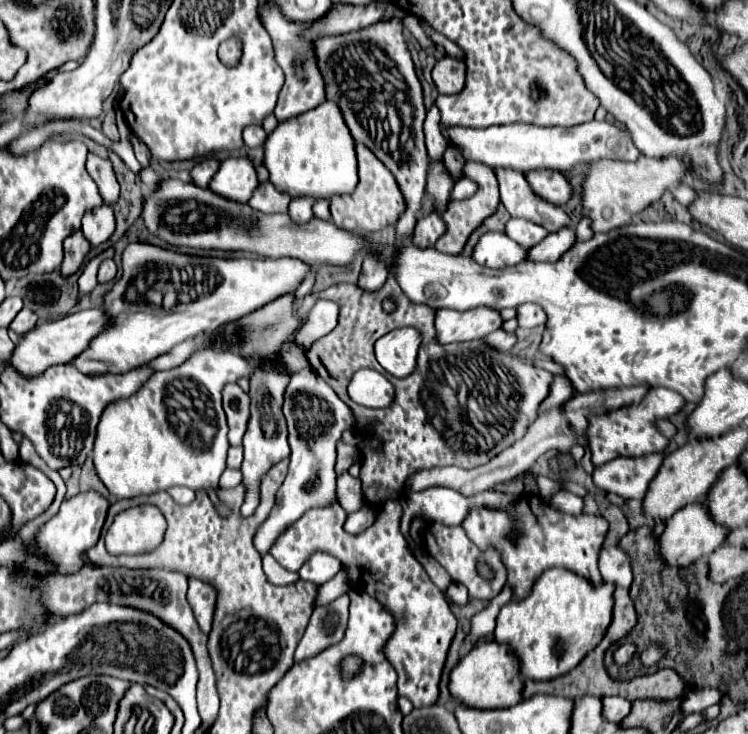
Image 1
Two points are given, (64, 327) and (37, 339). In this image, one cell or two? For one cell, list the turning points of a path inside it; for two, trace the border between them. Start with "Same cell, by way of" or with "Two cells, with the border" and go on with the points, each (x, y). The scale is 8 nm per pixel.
Same cell, by way of (50, 333)

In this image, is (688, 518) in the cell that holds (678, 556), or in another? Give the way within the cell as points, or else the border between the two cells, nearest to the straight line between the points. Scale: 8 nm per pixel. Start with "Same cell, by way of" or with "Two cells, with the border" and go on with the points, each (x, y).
Same cell, by way of (692, 535)

